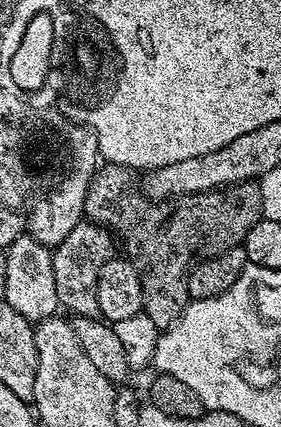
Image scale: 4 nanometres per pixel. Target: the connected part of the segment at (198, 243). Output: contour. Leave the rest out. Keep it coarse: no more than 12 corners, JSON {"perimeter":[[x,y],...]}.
{"perimeter":[[104,163],[83,215],[123,243],[161,330],[187,273],[264,219],[258,183],[151,200]]}

